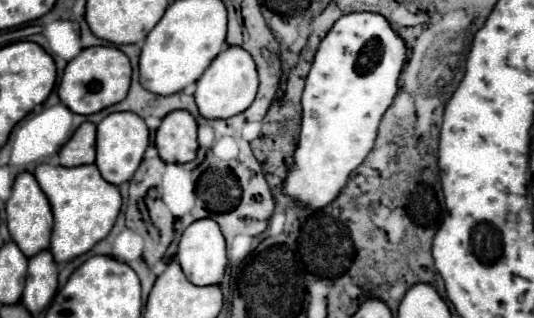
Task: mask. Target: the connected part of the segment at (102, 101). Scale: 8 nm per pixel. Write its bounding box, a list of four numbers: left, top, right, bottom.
[58,47,132,115]

